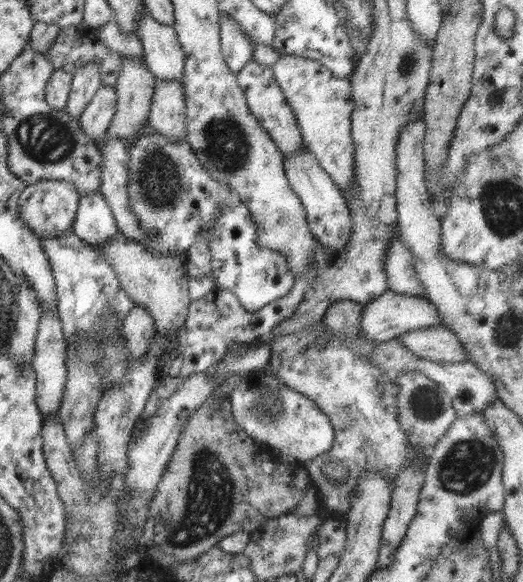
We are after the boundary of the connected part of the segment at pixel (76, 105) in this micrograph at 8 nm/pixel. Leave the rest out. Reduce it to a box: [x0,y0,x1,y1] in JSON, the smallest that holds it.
[64,62,102,117]

